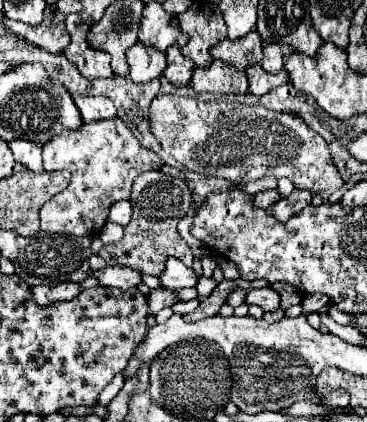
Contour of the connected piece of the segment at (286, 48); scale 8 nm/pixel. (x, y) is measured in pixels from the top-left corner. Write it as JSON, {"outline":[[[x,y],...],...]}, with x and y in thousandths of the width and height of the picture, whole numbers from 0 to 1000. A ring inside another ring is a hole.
{"outline":[[[738,102],[738,107],[722,107],[717,111],[717,145],[711,145],[711,159],[728,168],[728,173],[755,173],[771,164],[771,135],[787,130],[798,116],[793,107],[755,107],[755,102]]]}

